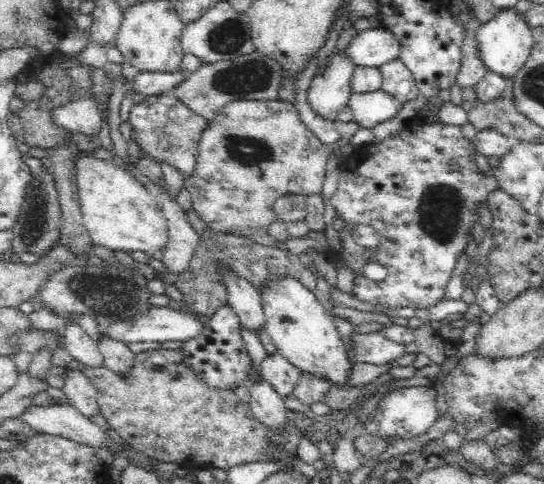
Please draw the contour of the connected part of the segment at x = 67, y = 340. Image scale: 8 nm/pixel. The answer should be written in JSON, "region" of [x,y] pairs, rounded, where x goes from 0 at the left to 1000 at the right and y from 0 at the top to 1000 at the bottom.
{"region":[[[140,663],[125,665],[112,688],[118,719],[129,729],[132,742],[140,742],[160,758],[178,758],[189,752],[178,707],[171,707]]]}

